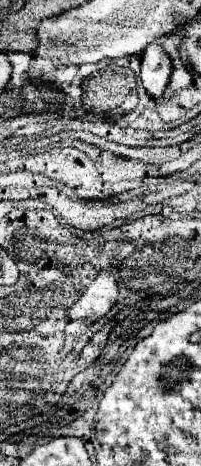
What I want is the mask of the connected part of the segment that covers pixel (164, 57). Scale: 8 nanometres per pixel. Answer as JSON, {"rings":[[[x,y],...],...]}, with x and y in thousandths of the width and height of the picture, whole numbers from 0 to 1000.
{"rings":[[[721,105],[701,118],[701,174],[751,208],[801,208],[841,170],[861,135],[811,105]]]}

